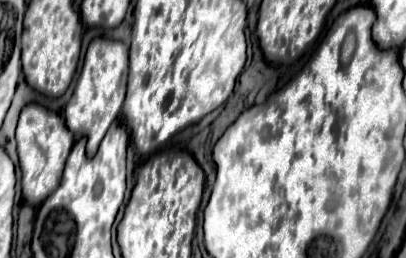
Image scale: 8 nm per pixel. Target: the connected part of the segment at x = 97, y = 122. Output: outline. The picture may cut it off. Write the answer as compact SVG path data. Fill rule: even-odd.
M93 38L91 40L77 86L63 112L67 128L77 136L87 136L87 156L89 158L97 152L107 128L111 126L111 122L117 118L117 114L121 110L121 104L125 98L125 88L127 88L127 68L129 68L129 48L123 42L111 40L111 38Z

